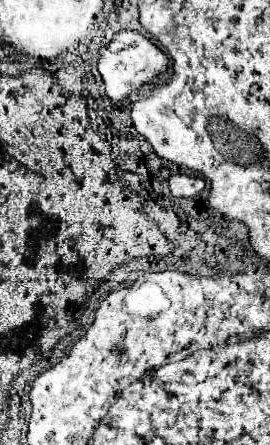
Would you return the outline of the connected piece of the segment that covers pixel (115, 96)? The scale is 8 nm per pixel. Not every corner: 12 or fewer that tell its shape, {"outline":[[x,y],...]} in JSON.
{"outline":[[118,32],[100,48],[106,96],[124,102],[164,74],[166,54]]}

